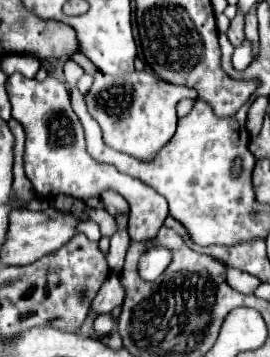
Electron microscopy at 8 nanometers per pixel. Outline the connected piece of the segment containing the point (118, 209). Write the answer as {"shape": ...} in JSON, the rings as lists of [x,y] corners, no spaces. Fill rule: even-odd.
{"shape":[[[105,190],[103,192],[103,196],[101,196],[101,200],[103,200],[103,204],[105,204],[105,210],[115,218],[115,216],[119,216],[119,214],[125,214],[125,212],[129,212],[129,204],[127,204],[127,200],[121,196],[121,194],[115,194],[113,190]]]}

